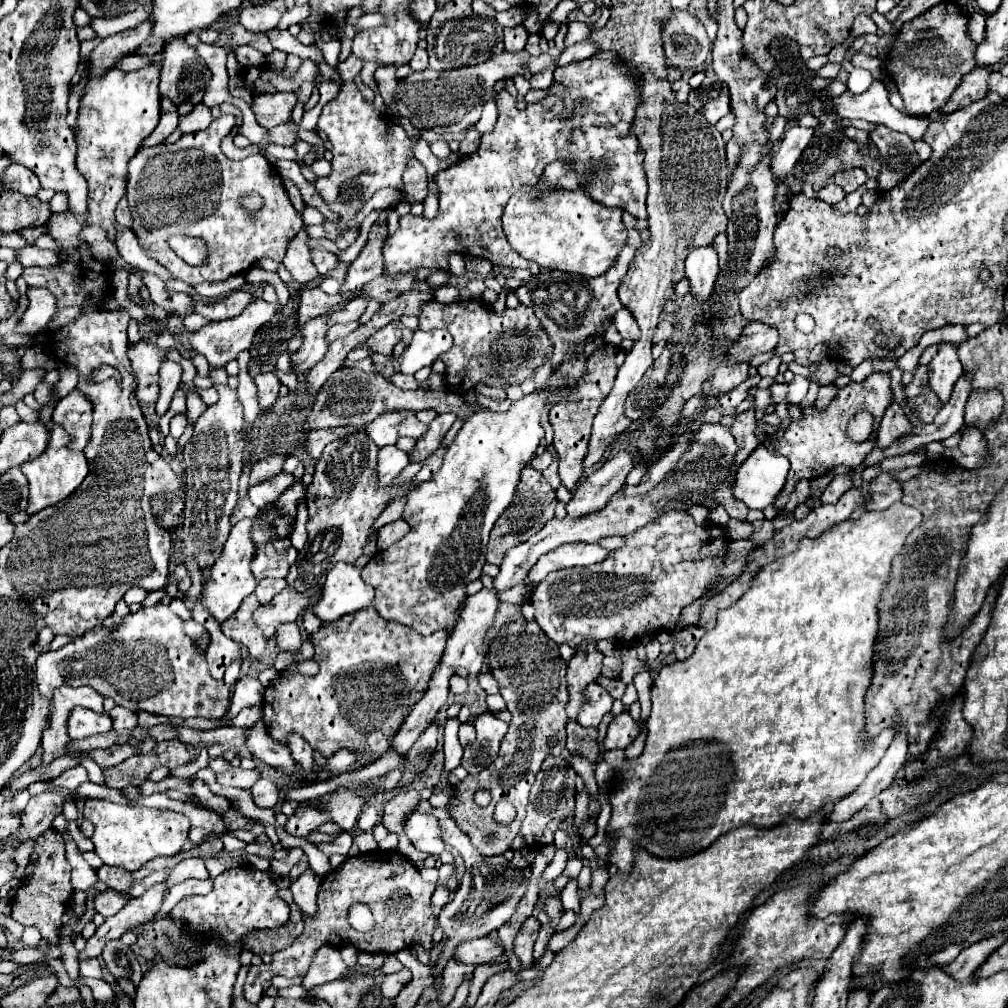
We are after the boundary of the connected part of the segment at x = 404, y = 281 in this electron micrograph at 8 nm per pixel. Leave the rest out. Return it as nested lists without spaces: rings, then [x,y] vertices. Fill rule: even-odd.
[[[380,275],[372,283],[366,283],[358,295],[368,295],[370,301],[390,301],[398,297],[400,293],[406,293],[412,289],[412,283],[416,279],[412,275]]]

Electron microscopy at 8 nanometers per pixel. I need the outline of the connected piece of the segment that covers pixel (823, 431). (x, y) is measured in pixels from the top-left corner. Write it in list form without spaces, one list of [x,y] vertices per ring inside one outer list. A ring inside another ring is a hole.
[[[872,373],[866,377],[862,383],[850,383],[842,389],[838,389],[838,395],[832,399],[832,403],[824,411],[816,411],[812,407],[802,409],[804,419],[802,421],[792,421],[788,431],[784,431],[776,441],[772,441],[772,449],[784,457],[790,459],[790,473],[788,473],[788,483],[784,485],[784,491],[776,497],[774,509],[782,511],[784,505],[788,503],[788,495],[794,491],[796,483],[800,479],[816,479],[824,475],[826,471],[844,465],[844,467],[858,467],[864,457],[874,449],[874,441],[866,443],[850,443],[846,437],[846,423],[854,413],[858,411],[870,411],[876,417],[876,425],[882,421],[882,415],[886,407],[892,403],[892,389],[890,389],[890,375],[888,373]]]

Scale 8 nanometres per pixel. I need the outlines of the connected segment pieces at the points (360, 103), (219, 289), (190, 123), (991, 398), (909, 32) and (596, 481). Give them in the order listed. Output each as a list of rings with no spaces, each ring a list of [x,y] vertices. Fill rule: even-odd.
[[[350,55],[344,63],[338,65],[338,73],[344,85],[340,93],[324,105],[318,121],[318,131],[324,131],[332,143],[334,159],[332,159],[332,175],[318,179],[314,185],[322,195],[324,203],[340,215],[338,223],[324,221],[326,237],[334,241],[340,249],[346,249],[356,241],[358,229],[344,233],[344,237],[338,237],[338,231],[344,229],[350,219],[354,219],[354,215],[362,209],[364,201],[368,201],[366,197],[372,197],[382,187],[402,189],[402,173],[414,149],[414,143],[410,141],[406,131],[398,125],[398,121],[378,115],[374,111],[374,105],[366,103],[366,99],[354,85],[354,77],[360,73],[362,65],[364,61],[360,61],[356,55]]]
[[[234,275],[234,277],[228,277],[228,279],[224,279],[224,281],[206,281],[206,283],[192,285],[192,289],[194,289],[200,297],[212,299],[212,297],[224,297],[224,295],[240,289],[244,283],[246,283],[244,275]]]
[[[196,103],[196,107],[186,115],[186,117],[180,117],[180,125],[178,129],[182,133],[196,133],[200,129],[206,129],[210,123],[212,123],[212,113],[210,109],[204,105],[204,103]]]
[[[976,389],[968,397],[964,421],[968,425],[984,429],[984,427],[988,427],[992,423],[992,419],[996,419],[1000,415],[1000,411],[1002,411],[1000,391],[996,391],[996,389],[992,389],[992,391]]]
[[[942,1],[920,17],[902,25],[900,33],[892,41],[892,49],[884,61],[888,75],[902,95],[902,113],[914,117],[926,117],[936,109],[942,109],[960,85],[962,77],[976,67],[976,45],[968,39],[968,17],[954,1]]]
[[[618,453],[614,459],[606,461],[600,469],[596,469],[594,473],[590,473],[590,475],[574,489],[572,501],[566,505],[568,517],[576,519],[576,517],[580,517],[580,515],[590,515],[592,511],[600,511],[600,507],[604,507],[604,505],[610,501],[610,497],[624,487],[626,475],[630,473],[632,465],[634,465],[634,455],[630,455],[630,453]]]

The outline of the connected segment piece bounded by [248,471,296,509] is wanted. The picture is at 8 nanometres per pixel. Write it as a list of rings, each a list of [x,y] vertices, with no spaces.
[[[282,471],[280,475],[272,477],[272,479],[266,479],[266,481],[258,483],[258,485],[254,485],[254,487],[250,487],[248,497],[250,497],[250,501],[258,509],[262,509],[262,505],[266,505],[270,501],[276,501],[286,491],[286,487],[290,487],[290,483],[294,483],[294,481],[296,481],[296,477],[292,473],[284,473]]]

